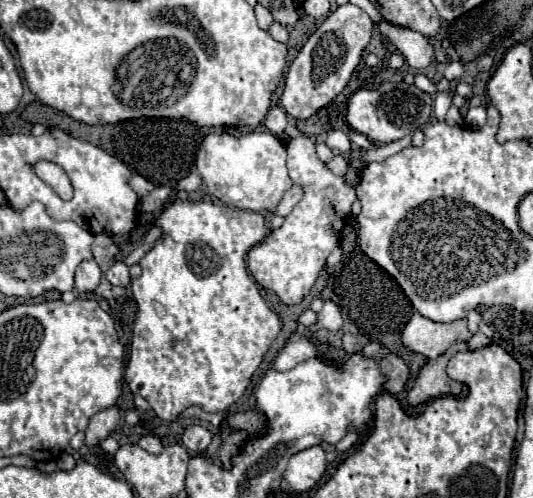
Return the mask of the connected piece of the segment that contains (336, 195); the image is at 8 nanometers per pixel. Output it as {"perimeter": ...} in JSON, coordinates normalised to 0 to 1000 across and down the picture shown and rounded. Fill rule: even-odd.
{"perimeter":[[[582,273],[548,277],[537,293],[544,357],[552,369],[570,378],[570,394],[537,434],[537,446],[465,506],[465,542],[492,578],[518,586],[533,610],[563,610],[589,574],[615,510],[638,486],[638,458],[657,430],[668,386],[645,365],[645,357],[623,349],[608,325],[597,321],[589,281]]]}

